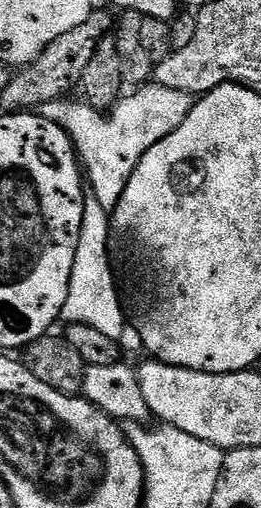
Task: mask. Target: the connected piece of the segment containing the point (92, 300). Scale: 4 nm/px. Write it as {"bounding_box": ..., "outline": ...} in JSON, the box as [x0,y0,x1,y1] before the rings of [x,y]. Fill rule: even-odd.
{"bounding_box":[62,197,126,337],"outline":[[[93,197],[87,198],[84,217],[80,225],[80,241],[76,249],[76,261],[72,265],[68,301],[64,301],[62,319],[67,324],[83,323],[84,325],[92,325],[92,329],[100,329],[100,333],[122,337],[122,334],[126,331],[126,319],[122,316],[122,303],[118,300],[118,287],[114,284],[114,271],[110,268],[110,243],[112,244],[110,216],[111,212],[106,211],[104,205],[100,205],[100,201]]]}

